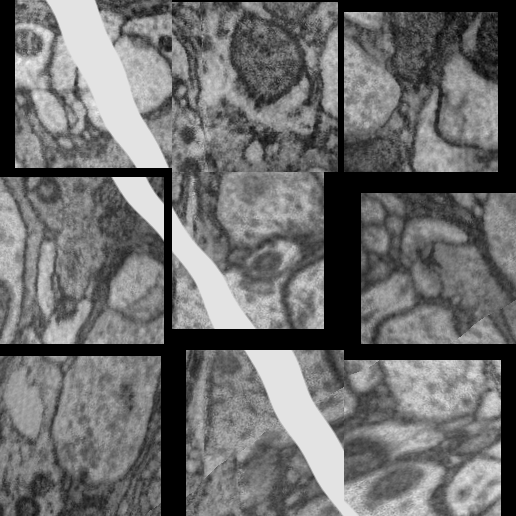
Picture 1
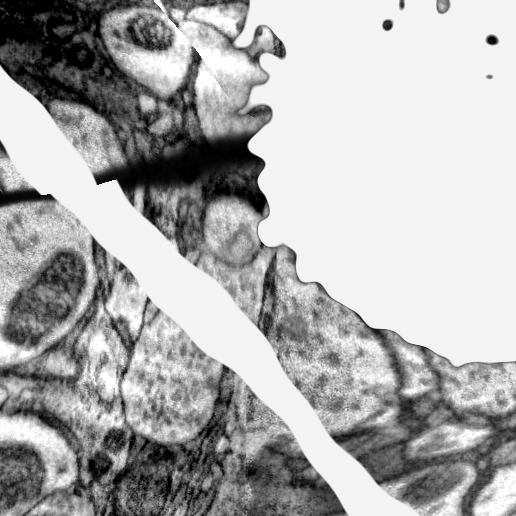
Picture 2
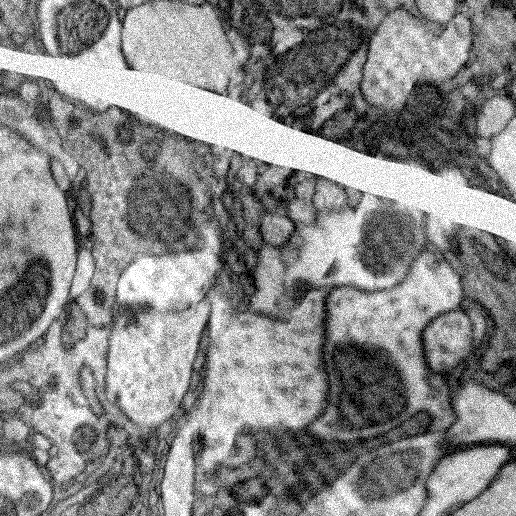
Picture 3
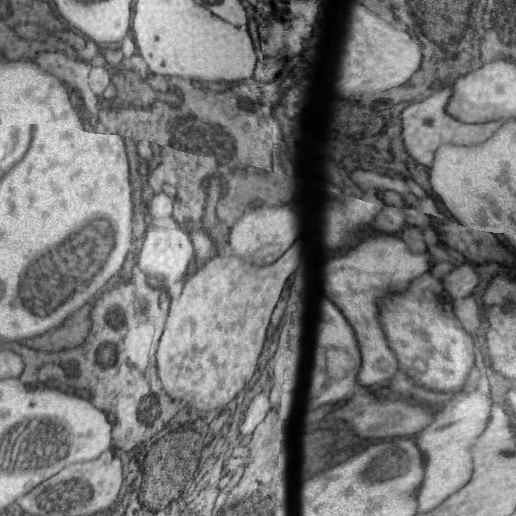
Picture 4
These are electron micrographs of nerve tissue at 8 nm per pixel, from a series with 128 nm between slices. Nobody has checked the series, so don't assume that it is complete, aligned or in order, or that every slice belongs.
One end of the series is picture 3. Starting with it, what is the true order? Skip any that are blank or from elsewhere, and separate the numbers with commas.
3, 4, 2, 1

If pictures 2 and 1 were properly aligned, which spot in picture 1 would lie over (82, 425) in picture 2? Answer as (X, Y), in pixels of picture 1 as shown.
(6, 476)

